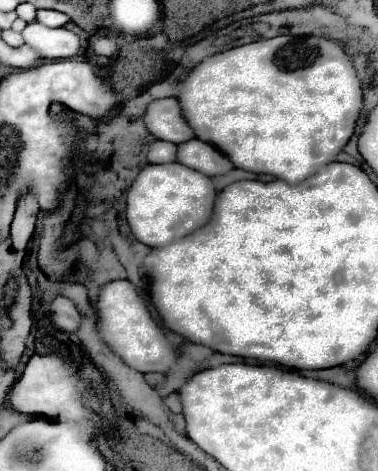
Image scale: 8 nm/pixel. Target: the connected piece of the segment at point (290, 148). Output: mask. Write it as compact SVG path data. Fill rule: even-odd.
M284 35L284 37L274 37L274 39L260 39L256 43L248 43L242 47L234 47L216 55L206 57L202 63L198 63L182 81L180 81L180 89L176 95L178 103L182 105L182 117L186 117L188 125L194 129L194 135L210 145L214 145L216 149L220 149L234 167L244 169L244 171L252 171L252 173L270 173L278 179L284 179L288 183L300 183L304 179L308 179L310 175L314 175L320 167L332 163L332 159L336 157L336 153L348 143L348 139L354 133L356 121L358 121L358 113L362 107L362 85L360 79L356 75L356 69L352 65L352 59L344 53L344 49L324 37L292 37L292 35Z

